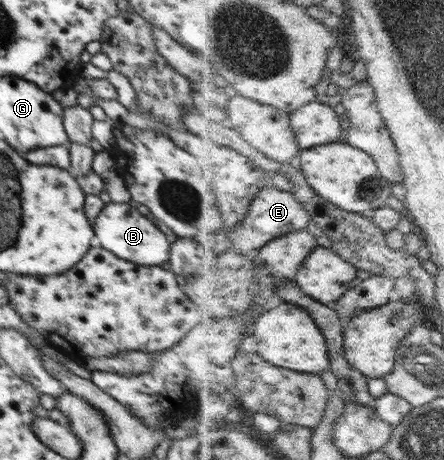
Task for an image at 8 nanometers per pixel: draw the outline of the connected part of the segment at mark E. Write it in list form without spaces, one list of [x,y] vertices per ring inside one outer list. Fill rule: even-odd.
[[[269,184],[252,202],[246,219],[237,227],[227,229],[229,239],[232,241],[230,246],[243,254],[250,255],[254,250],[267,246],[273,239],[295,231],[306,230],[312,221],[313,217],[311,211],[308,211],[307,204],[294,195],[294,192],[282,191],[279,187]]]

